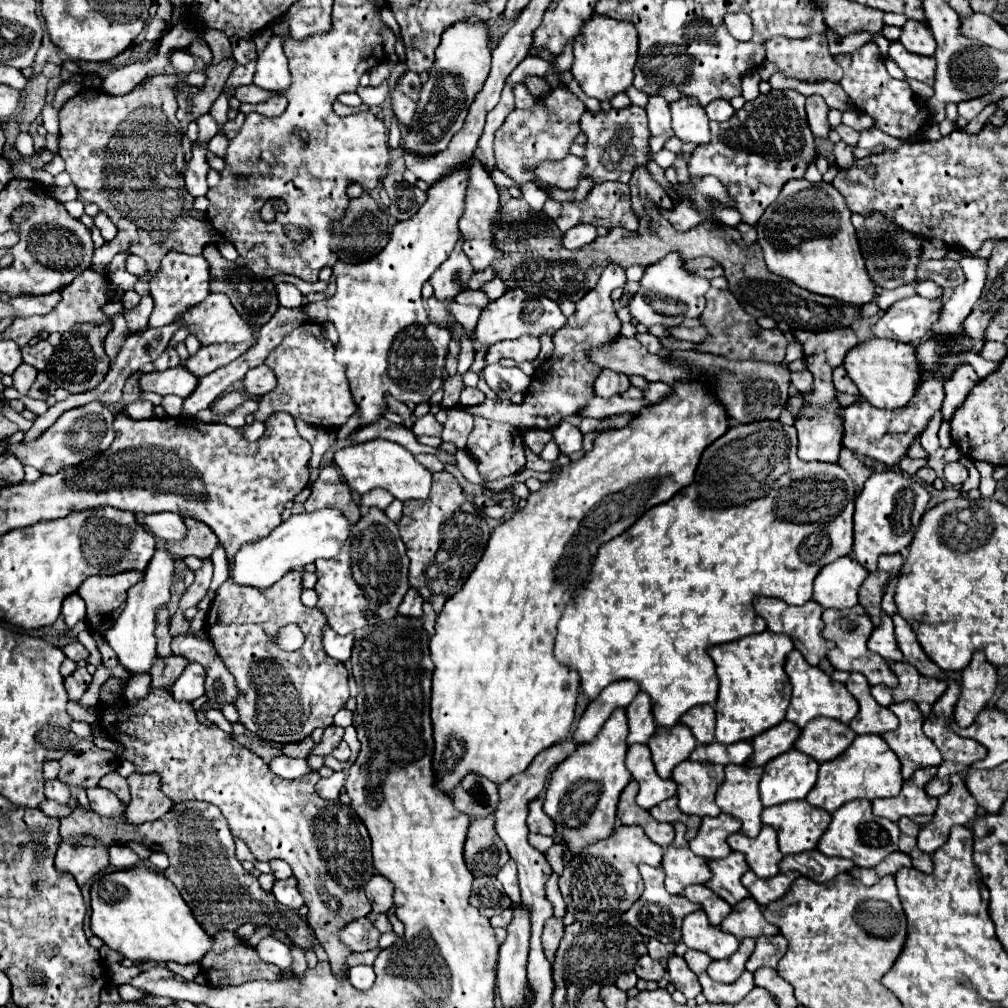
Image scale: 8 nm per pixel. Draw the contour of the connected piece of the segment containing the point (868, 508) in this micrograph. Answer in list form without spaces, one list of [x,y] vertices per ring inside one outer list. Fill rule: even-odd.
[[[895,470],[875,472],[867,478],[863,492],[857,496],[855,502],[855,542],[853,542],[853,558],[875,572],[877,558],[881,554],[895,554],[903,552],[919,526],[923,512],[927,510],[929,492],[909,476],[901,476]]]

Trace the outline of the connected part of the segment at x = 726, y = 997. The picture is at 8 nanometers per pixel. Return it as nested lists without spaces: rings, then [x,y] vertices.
[[[705,972],[699,974],[699,984],[703,988],[703,996],[709,1002],[727,1002],[727,1004],[735,1004],[739,1000],[743,1000],[743,996],[747,996],[747,992],[751,992],[751,988],[755,988],[753,982],[753,974],[751,972],[743,972],[739,976],[739,980],[731,982],[731,984],[719,984],[713,982]]]

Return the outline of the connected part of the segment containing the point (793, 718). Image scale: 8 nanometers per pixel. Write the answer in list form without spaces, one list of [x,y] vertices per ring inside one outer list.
[[[791,650],[785,662],[785,672],[793,684],[793,698],[791,704],[787,708],[787,716],[785,720],[797,724],[799,728],[803,728],[809,720],[817,718],[817,716],[829,716],[829,718],[837,718],[843,724],[849,724],[849,720],[855,716],[855,712],[859,712],[859,704],[857,700],[847,692],[845,684],[835,682],[831,676],[827,676],[823,670],[819,670],[817,666],[809,666],[799,650]]]

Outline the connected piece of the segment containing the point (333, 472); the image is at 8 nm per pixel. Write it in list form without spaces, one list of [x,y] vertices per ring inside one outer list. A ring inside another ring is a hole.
[[[329,464],[321,470],[319,478],[315,480],[313,488],[311,488],[311,496],[305,502],[305,510],[307,512],[315,512],[321,508],[337,508],[343,512],[343,516],[355,524],[361,514],[359,514],[359,506],[353,500],[351,488],[345,484],[343,476],[339,474],[339,470],[335,468],[335,464]]]

